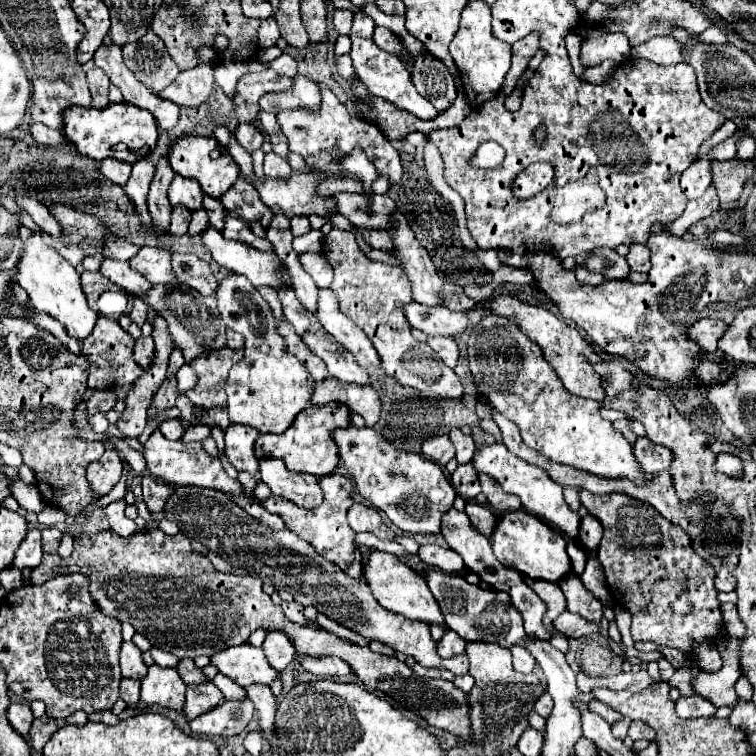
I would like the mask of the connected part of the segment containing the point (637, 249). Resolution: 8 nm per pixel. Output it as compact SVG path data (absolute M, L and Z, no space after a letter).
M631 245L629 253L627 253L627 263L633 272L648 273L651 268L649 247Z

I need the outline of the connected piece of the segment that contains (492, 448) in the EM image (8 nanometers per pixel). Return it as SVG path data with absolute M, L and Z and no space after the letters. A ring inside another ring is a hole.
M493 443L493 445L479 445L479 455L473 459L473 467L481 473L491 475L493 479L497 479L501 483L501 487L507 493L513 493L521 499L523 507L537 515L541 521L553 525L555 529L563 531L567 537L577 539L579 537L579 525L581 525L581 517L579 513L571 511L563 499L563 487L559 483L555 483L545 469L539 469L535 465L525 463L523 459L517 459L513 453L509 453L509 449L503 443Z

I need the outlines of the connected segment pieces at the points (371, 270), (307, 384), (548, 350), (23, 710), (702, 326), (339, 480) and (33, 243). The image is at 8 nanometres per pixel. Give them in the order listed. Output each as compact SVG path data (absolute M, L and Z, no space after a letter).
M335 227L323 241L323 253L335 271L331 289L339 297L341 311L349 319L353 319L373 341L373 347L381 357L385 373L395 377L405 387L427 391L443 399L461 399L463 385L455 371L445 367L445 363L437 359L437 353L427 343L421 343L411 335L411 327L403 313L403 303L409 303L413 299L411 283L405 271L399 267L371 261L357 247L357 239L353 233Z
M229 275L217 289L217 309L225 325L245 337L245 357L237 361L227 379L227 411L233 423L249 425L259 433L283 433L297 413L311 405L315 379L295 359L277 333L277 319L259 291L243 275Z
M509 295L497 297L491 303L491 311L493 311L493 315L505 315L509 319L517 319L519 327L529 335L529 339L533 339L541 347L545 359L557 371L557 375L563 381L567 391L571 391L573 395L603 403L605 393L601 389L601 377L593 369L593 363L599 363L601 359L595 355L593 347L579 335L577 329L569 327L561 317L553 315L549 309L535 307L535 305L529 305L529 303L521 303L519 299L509 297Z
M11 703L7 719L9 719L9 723L13 725L13 729L17 733L21 733L23 737L27 737L27 733L31 729L31 723L33 723L35 717L33 717L31 707L27 703Z
M699 319L691 329L689 329L689 337L693 341L697 341L705 351L715 353L717 351L717 341L721 339L721 335L727 331L727 323L721 319Z
M325 475L321 477L321 489L325 493L325 499L323 503L317 507L317 509L299 509L295 503L287 501L287 499L281 499L281 497L275 497L271 495L263 507L269 511L269 513L277 513L283 517L285 521L285 527L289 531L293 531L297 537L305 539L307 543L311 543L311 547L321 555L325 557L327 561L335 563L337 567L341 567L343 571L353 563L354 551L355 551L355 535L356 533L347 525L347 509L353 505L351 501L351 491L353 491L353 485L349 479L345 479L343 475Z
M33 231L33 235L27 239L23 259L19 261L17 271L17 283L27 291L35 311L47 313L59 323L63 323L67 335L77 341L83 341L87 335L91 335L97 321L97 313L87 305L79 273L53 247L49 247L37 231Z

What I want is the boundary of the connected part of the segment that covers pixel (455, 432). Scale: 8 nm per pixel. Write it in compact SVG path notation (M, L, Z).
M451 429L449 437L451 437L451 441L453 441L455 449L457 449L455 459L459 463L469 463L473 459L473 453L475 453L475 441L471 437L463 435L461 429Z

